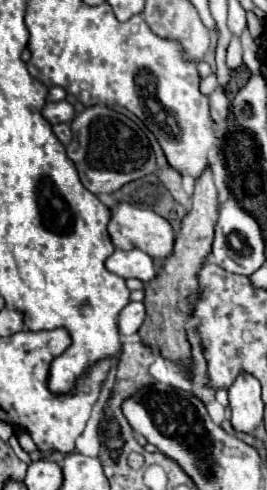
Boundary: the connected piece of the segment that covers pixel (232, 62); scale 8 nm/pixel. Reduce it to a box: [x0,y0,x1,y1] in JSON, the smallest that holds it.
[226,38,244,70]

